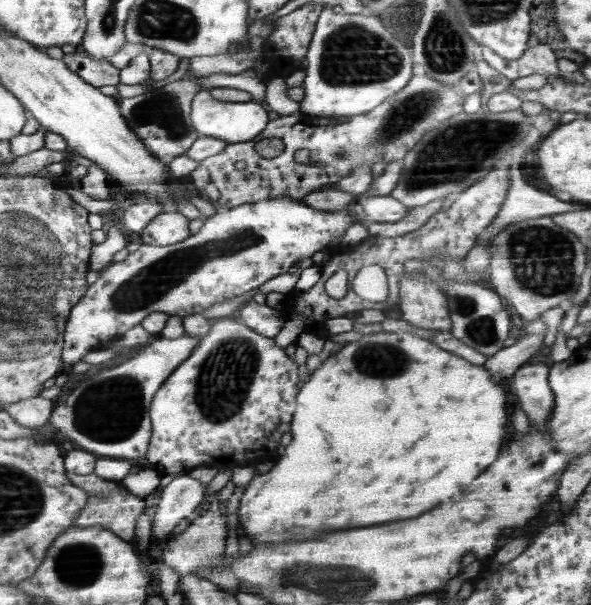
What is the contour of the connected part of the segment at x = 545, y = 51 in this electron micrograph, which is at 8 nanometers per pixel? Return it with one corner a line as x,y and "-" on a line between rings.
546,42
535,45
533,48
528,47
517,60
507,60
506,57
499,56
499,53
493,52
485,46
481,49
481,59
511,81
537,73
544,74
550,80
559,74
559,70
557,70
558,55

